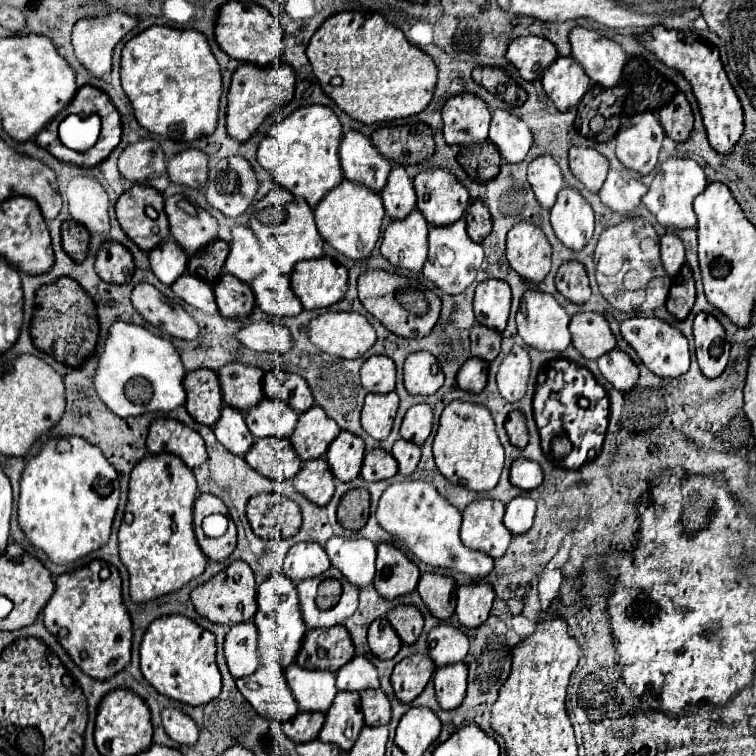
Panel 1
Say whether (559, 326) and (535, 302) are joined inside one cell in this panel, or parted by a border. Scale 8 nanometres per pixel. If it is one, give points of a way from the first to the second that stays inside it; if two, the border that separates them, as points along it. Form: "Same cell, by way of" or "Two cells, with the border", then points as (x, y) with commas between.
Same cell, by way of (537, 312)

